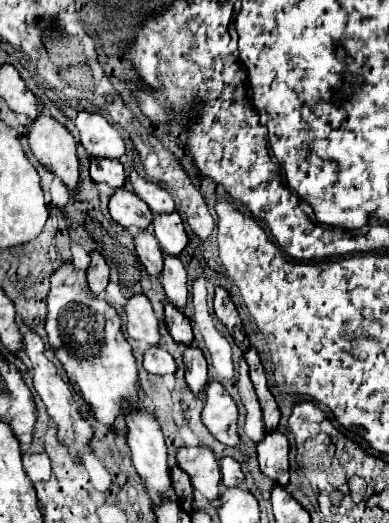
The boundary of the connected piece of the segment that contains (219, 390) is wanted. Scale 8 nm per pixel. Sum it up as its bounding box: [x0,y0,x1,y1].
[202,380,238,446]

